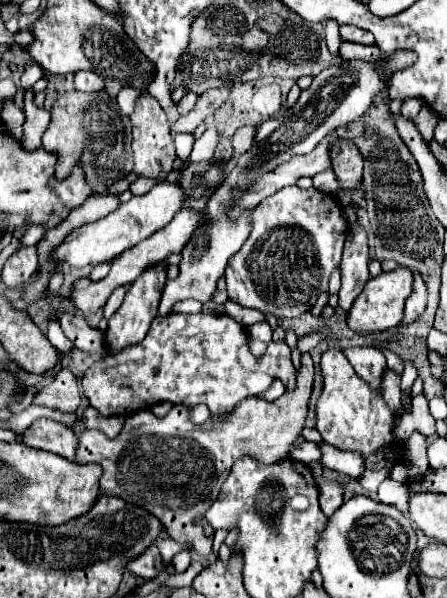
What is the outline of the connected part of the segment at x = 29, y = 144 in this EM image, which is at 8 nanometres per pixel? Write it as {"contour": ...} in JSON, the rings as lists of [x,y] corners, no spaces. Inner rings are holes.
{"contour":[[[32,87],[26,91],[24,95],[24,113],[26,113],[26,121],[24,121],[24,139],[22,145],[26,151],[36,151],[42,147],[42,135],[50,123],[50,113],[44,109],[38,109],[33,103],[34,91]]]}

